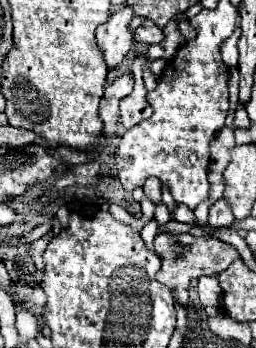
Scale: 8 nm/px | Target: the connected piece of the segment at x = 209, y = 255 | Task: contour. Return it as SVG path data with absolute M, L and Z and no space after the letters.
M157 233L155 235L155 251L161 257L161 269L157 273L157 281L165 283L172 292L173 298L186 309L189 303L189 281L197 279L201 275L215 275L227 269L235 257L239 257L237 249L229 243L223 243L215 237L195 237L191 233Z

